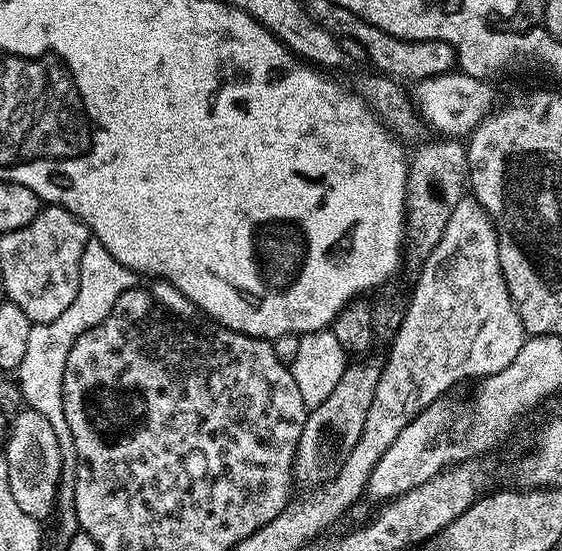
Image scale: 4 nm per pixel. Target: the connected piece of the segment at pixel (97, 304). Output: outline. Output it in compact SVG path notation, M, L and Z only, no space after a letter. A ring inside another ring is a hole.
M89 237L79 264L79 288L74 302L52 322L32 325L25 357L16 369L16 385L20 389L21 401L48 420L58 442L61 456L61 474L55 501L58 534L64 530L64 512L68 512L68 504L74 504L74 478L77 477L77 450L74 447L74 436L67 425L65 407L62 405L62 378L65 377L67 355L77 338L102 322L113 308L114 302L126 290L135 287L137 282L137 273L122 266L95 237Z

